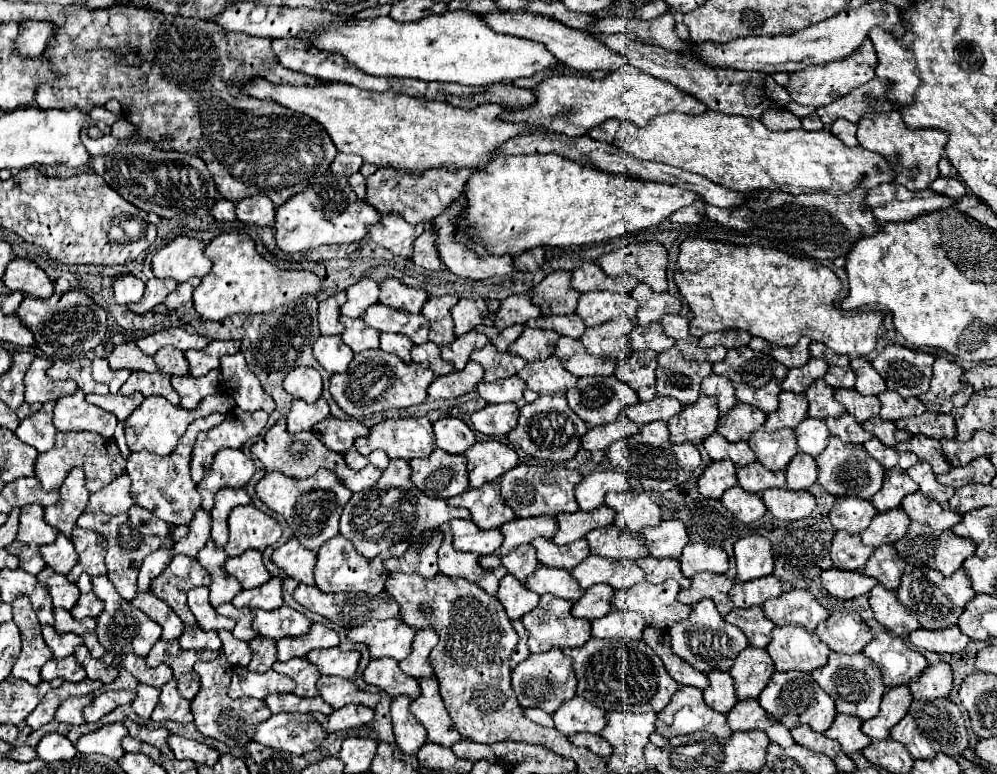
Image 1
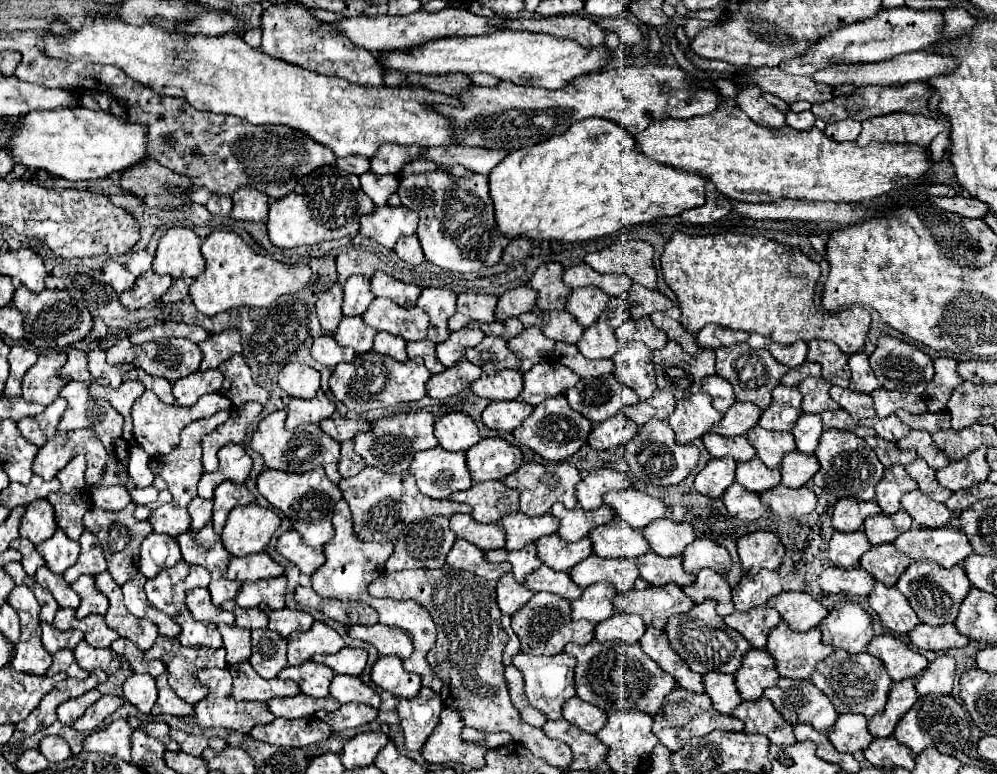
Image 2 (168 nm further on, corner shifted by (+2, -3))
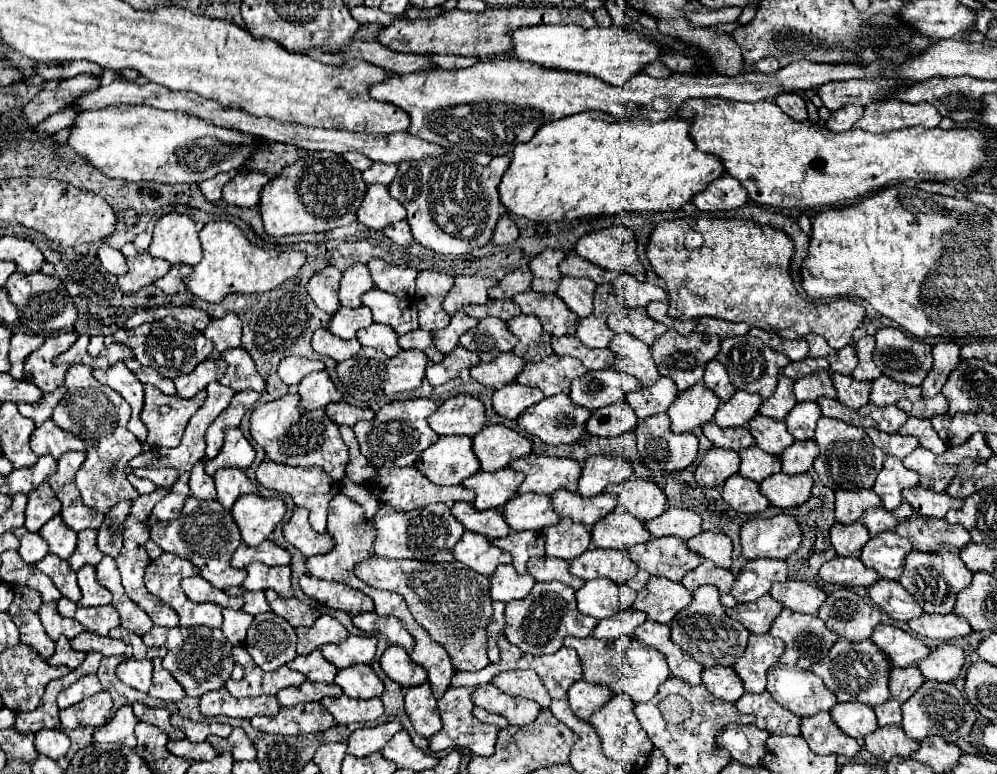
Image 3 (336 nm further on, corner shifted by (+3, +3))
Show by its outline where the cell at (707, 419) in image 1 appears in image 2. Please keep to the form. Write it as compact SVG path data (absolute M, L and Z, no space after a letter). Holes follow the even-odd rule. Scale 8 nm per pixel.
M697 392L685 400L679 400L675 412L669 416L677 444L689 444L695 438L701 438L719 420L721 414L711 406L711 400L705 392Z

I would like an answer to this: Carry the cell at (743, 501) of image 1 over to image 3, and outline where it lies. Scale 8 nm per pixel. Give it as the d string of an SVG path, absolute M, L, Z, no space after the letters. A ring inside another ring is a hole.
M734 474L722 486L722 498L736 510L744 514L756 514L770 506L770 502L760 494L758 484Z

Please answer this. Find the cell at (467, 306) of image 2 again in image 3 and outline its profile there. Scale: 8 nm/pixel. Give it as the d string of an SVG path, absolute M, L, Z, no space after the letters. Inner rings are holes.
M458 276L454 280L452 290L444 298L444 312L448 316L460 312L468 304L486 304L488 298L488 288L496 286L494 278L474 278L474 276Z

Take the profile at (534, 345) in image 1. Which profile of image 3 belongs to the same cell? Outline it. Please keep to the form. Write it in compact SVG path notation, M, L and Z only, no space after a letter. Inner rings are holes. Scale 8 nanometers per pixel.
M516 316L508 322L508 330L518 338L514 354L524 362L540 362L552 354L550 334L544 332L540 320L534 316Z

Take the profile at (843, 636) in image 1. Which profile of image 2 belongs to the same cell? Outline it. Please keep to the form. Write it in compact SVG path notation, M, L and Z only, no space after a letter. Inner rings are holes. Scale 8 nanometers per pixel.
M839 602L817 626L825 644L841 648L849 654L867 650L873 634L871 616L857 602Z

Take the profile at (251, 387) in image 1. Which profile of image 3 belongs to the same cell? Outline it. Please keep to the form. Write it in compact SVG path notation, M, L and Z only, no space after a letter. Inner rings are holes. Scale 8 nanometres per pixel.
M244 348L224 350L222 358L228 362L228 370L224 378L220 378L220 384L230 386L236 392L242 392L242 390L262 392L264 390L264 380L256 372L254 362Z

